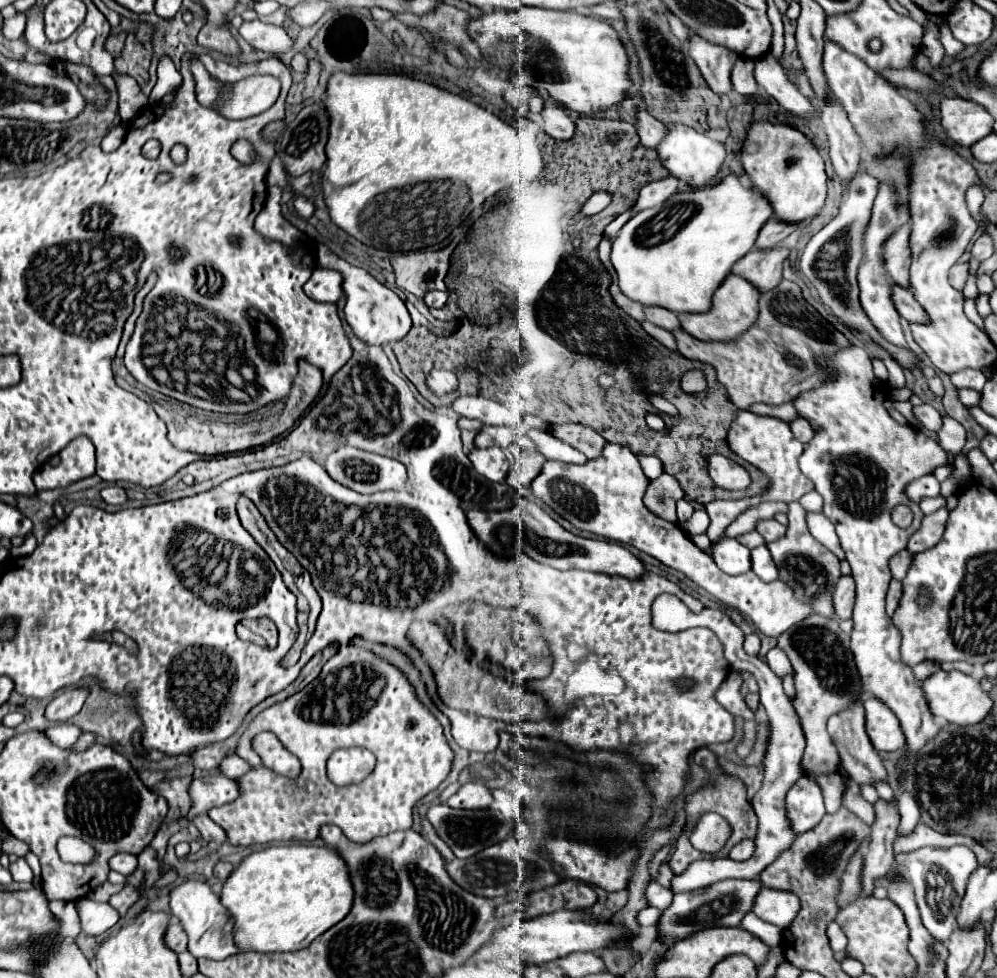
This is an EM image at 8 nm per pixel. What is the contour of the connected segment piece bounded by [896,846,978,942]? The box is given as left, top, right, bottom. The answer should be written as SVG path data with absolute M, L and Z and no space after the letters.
M926 846L910 854L900 854L896 862L908 872L908 880L914 888L924 926L936 940L948 942L950 932L954 932L956 928L956 916L958 916L960 902L966 892L968 878L978 868L974 852L966 846L952 846L952 848Z

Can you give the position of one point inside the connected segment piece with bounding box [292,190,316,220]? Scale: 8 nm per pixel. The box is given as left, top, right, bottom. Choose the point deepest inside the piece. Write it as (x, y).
(304, 207)

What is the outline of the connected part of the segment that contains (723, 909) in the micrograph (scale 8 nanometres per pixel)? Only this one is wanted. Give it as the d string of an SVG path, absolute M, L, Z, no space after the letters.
M730 878L730 880L722 880L718 884L712 884L710 888L698 890L698 892L674 894L674 902L670 904L670 908L664 910L664 914L660 918L658 932L660 932L662 940L672 940L672 938L682 940L686 936L690 936L692 932L700 932L710 926L740 926L742 916L746 916L746 912L752 910L756 892L760 888L762 888L762 882L758 878L754 878L754 880Z

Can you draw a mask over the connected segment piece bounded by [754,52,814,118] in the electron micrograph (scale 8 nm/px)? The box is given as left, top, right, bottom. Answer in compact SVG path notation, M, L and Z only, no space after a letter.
M770 52L754 62L754 76L758 86L762 86L784 110L800 118L810 118L814 114L812 104L796 90L796 86L788 80L780 60Z

